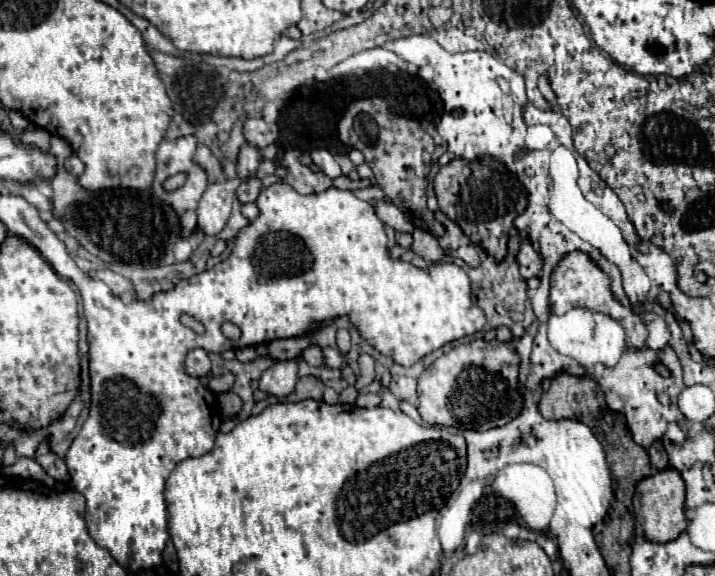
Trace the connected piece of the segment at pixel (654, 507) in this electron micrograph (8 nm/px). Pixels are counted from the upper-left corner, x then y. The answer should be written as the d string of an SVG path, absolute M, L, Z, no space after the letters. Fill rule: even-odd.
M666 468L662 472L654 472L652 476L638 482L636 494L634 494L634 516L636 516L636 522L640 524L640 532L646 540L664 544L664 542L678 538L688 528L688 520L684 516L684 480L682 480L682 476L676 470Z

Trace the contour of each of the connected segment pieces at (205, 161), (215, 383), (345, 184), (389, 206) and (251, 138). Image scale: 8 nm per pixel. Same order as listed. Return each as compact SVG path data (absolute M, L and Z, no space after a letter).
M200 144L198 146L198 150L196 150L196 156L194 156L194 160L206 170L206 174L208 174L208 178L210 178L210 182L220 182L222 178L224 178L224 172L222 172L222 166L220 166L220 162L218 162L218 158L210 152L210 148L208 146L204 146L204 144Z
M226 372L226 374L218 376L218 378L212 378L210 384L208 384L208 388L210 388L212 392L220 394L220 392L228 392L228 390L232 388L232 384L234 384L234 374L232 374L232 372Z
M340 176L334 180L334 186L342 188L342 190L358 190L358 188L368 188L370 182L368 180L350 180L348 176Z
M372 200L370 204L374 206L378 218L384 224L392 226L396 232L412 232L414 230L414 226L404 218L404 214L392 202L388 202L388 200Z
M246 118L244 136L252 146L264 148L278 138L278 126L264 122L264 118Z

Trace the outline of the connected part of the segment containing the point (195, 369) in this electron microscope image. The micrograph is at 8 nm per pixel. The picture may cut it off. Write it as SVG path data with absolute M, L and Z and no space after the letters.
M196 348L196 350L190 350L188 356L186 356L186 372L194 378L202 378L202 376L208 376L210 374L210 358L208 358L208 352L202 350L202 348Z

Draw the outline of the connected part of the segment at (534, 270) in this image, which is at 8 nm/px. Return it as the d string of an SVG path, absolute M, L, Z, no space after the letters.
M524 242L520 252L518 252L518 264L520 264L520 274L524 280L528 278L538 278L540 270L542 270L542 254L530 244Z

